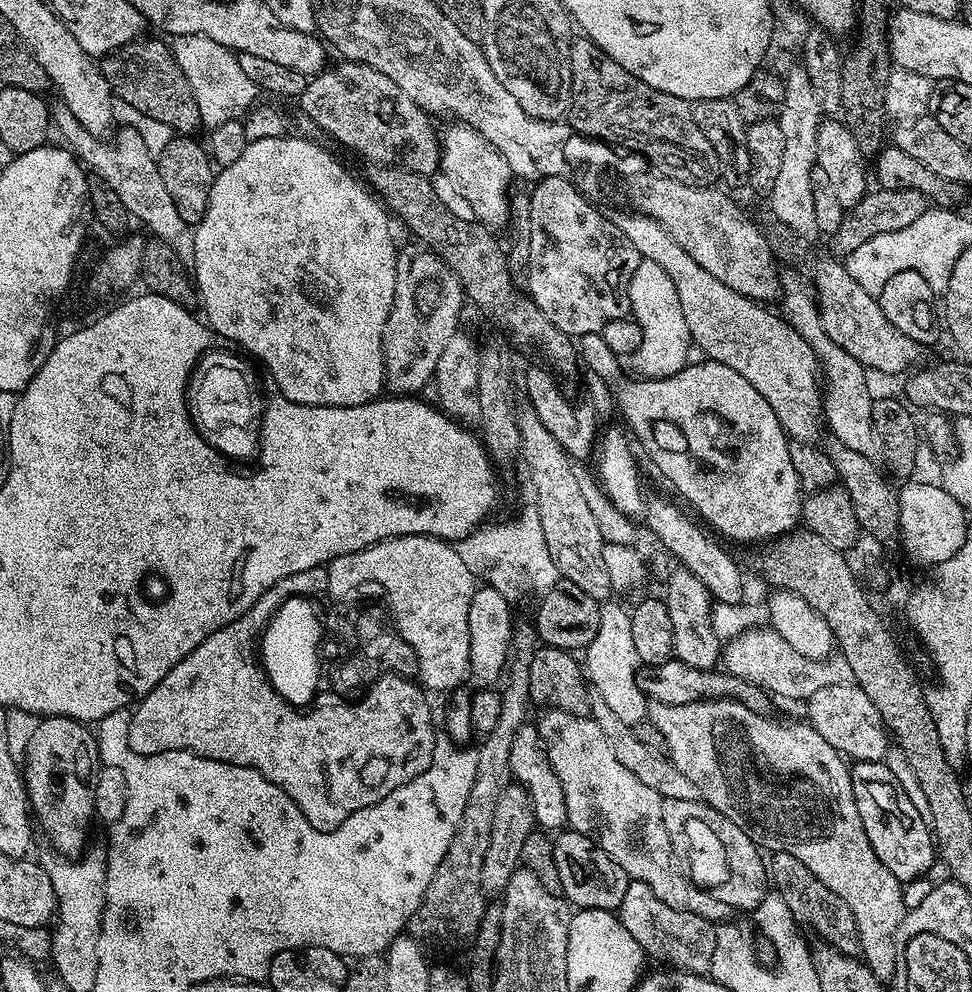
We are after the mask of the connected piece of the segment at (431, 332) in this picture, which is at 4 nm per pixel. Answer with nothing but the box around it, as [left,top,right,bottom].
[382,246,466,396]

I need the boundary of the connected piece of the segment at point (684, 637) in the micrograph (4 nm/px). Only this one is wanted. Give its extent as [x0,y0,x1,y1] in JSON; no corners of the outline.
[662,568,722,670]

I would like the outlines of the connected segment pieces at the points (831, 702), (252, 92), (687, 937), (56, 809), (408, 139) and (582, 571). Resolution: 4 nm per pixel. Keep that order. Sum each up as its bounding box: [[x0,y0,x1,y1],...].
[[806,682,890,761],[175,34,258,130],[618,880,716,976],[22,716,100,858],[298,60,440,177],[516,406,613,602]]

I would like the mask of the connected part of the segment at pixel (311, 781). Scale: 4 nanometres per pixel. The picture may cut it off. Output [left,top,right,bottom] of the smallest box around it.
[128,566,438,832]

